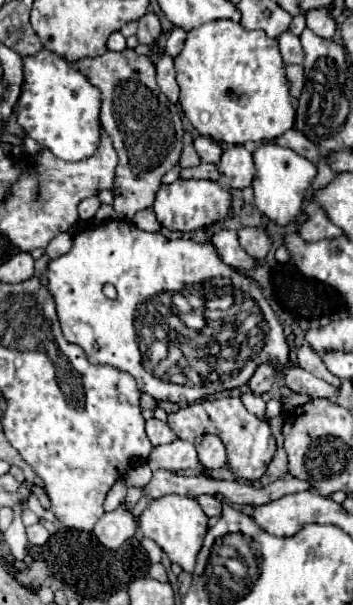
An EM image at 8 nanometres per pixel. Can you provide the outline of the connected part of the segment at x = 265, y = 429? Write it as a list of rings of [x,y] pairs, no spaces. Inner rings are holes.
[[[227,396],[227,398],[197,400],[185,408],[179,408],[177,412],[169,414],[167,424],[177,434],[177,438],[189,440],[189,442],[193,442],[195,438],[199,438],[203,434],[219,436],[227,448],[229,468],[237,476],[247,478],[247,480],[259,480],[275,454],[275,438],[271,434],[269,424],[265,420],[257,418],[255,414],[251,414],[239,398]]]

